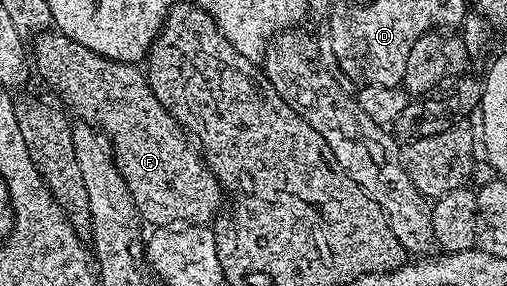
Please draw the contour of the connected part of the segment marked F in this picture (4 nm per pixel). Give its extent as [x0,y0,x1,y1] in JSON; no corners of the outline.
[31,30,223,226]

